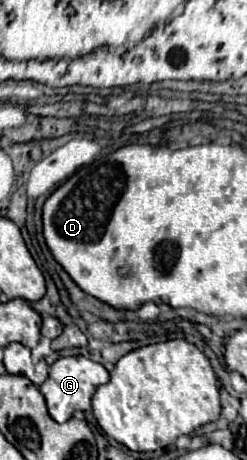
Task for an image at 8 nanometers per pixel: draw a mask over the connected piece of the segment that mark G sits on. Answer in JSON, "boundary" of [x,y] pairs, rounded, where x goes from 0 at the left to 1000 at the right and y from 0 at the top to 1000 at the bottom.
{"boundary":[[[287,774],[287,778],[239,778],[198,800],[198,822],[158,839],[158,848],[182,861],[206,909],[231,917],[271,917],[296,900],[368,887],[368,861],[425,830],[441,830],[441,809],[425,804],[425,796],[344,774]]]}

